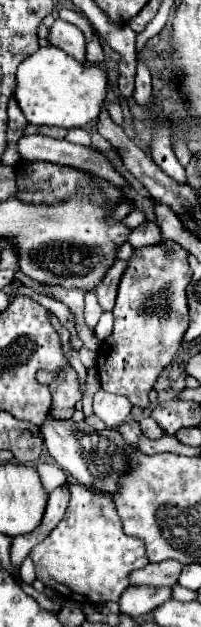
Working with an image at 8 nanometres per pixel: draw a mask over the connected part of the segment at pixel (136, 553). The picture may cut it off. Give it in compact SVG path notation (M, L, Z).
M70 482L68 488L70 504L66 508L66 516L46 536L46 540L30 552L36 578L44 582L44 586L60 592L60 596L80 604L102 604L108 600L118 602L120 594L128 588L128 574L148 564L144 544L142 540L124 534L110 494L96 492L96 488L88 488L78 482Z

